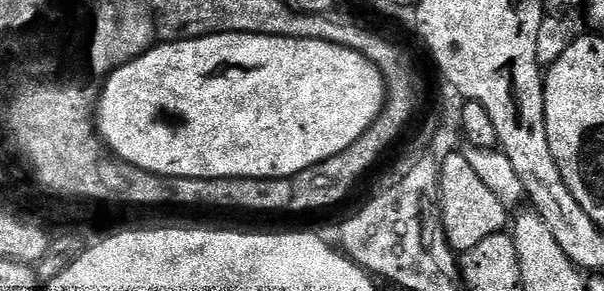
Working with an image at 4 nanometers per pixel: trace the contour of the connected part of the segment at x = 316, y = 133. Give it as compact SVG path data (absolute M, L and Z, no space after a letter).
M220 32L210 36L200 36L194 40L188 38L172 42L161 42L152 46L141 56L137 56L123 65L119 65L104 78L105 89L95 103L95 131L104 147L116 159L135 166L139 170L154 172L160 176L182 176L196 180L222 180L223 178L279 178L288 180L298 176L303 170L343 154L351 142L355 142L376 120L387 99L385 79L381 71L363 54L353 52L331 42L322 40L304 40L286 36L264 36L246 32Z

